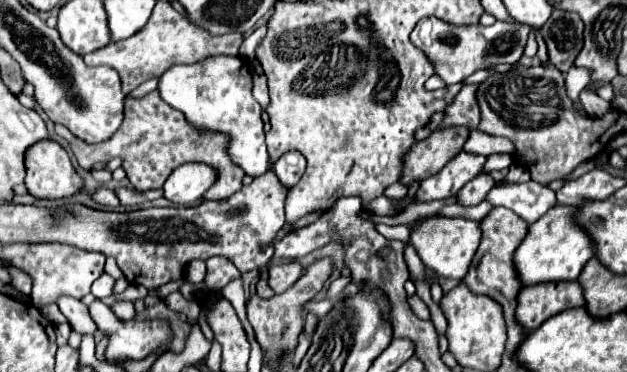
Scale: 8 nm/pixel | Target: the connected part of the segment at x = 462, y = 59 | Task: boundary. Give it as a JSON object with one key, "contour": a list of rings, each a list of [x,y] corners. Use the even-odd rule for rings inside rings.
{"contour":[[[424,18],[416,24],[416,28],[410,34],[410,40],[414,46],[418,46],[436,66],[438,76],[446,84],[456,84],[474,74],[476,70],[490,68],[496,64],[510,64],[514,66],[526,46],[530,34],[530,24],[522,22],[500,22],[496,20],[492,26],[450,26],[438,18]],[[426,30],[426,34],[422,34]]]}

